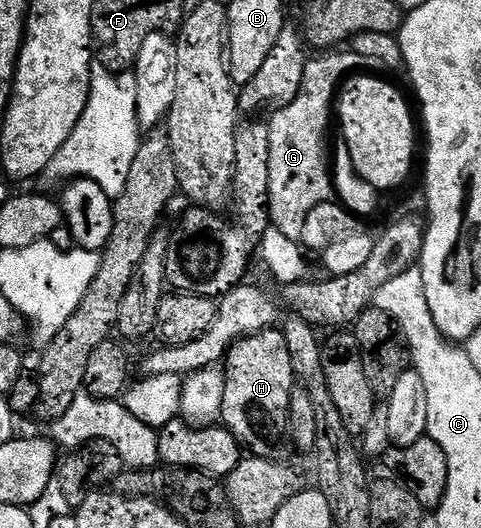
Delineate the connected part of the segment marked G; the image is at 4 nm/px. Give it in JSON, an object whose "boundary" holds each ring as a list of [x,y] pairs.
{"boundary":[[[349,49],[319,55],[322,55],[319,59],[311,58],[307,62],[296,99],[287,108],[273,112],[268,119],[270,221],[285,237],[297,241],[300,240],[305,218],[312,209],[335,198],[332,163],[328,158],[332,147],[329,142],[326,144],[330,135],[330,119],[332,123],[336,96],[344,80],[351,73],[365,72],[368,67],[364,57],[356,57]]]}

